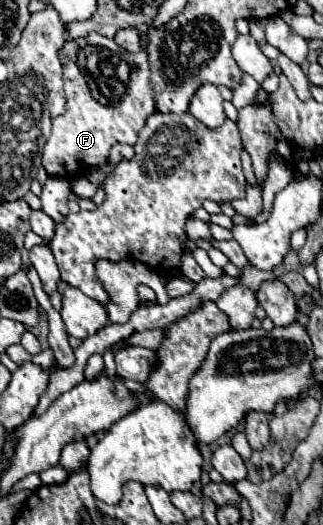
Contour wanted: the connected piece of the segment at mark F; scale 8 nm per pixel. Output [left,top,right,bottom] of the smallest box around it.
[43,32,155,178]

